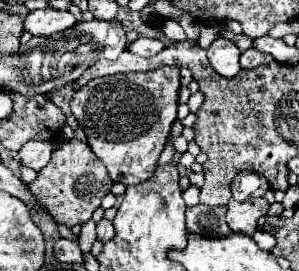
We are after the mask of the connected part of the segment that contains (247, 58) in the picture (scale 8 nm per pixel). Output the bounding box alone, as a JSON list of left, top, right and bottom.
[240,48,272,68]

